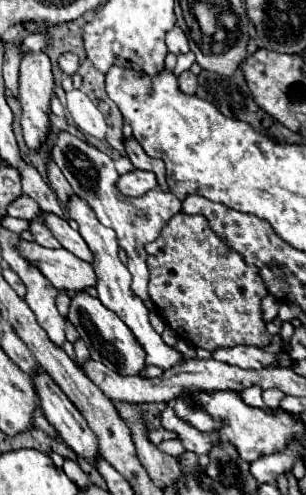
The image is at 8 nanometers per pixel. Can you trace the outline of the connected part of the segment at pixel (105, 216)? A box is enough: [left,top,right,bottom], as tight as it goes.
[51,131,183,311]

